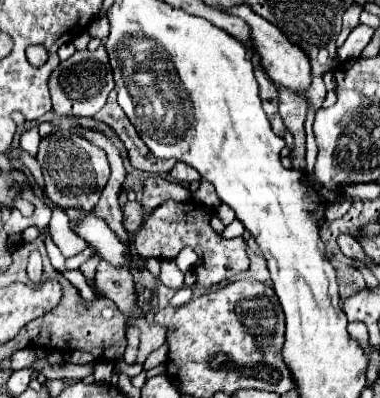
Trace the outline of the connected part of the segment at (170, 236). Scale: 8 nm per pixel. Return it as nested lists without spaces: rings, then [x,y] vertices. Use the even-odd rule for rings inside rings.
[[[167,201],[161,207],[157,207],[141,225],[139,233],[135,235],[135,249],[139,255],[147,257],[159,257],[159,259],[175,259],[177,253],[183,247],[191,247],[197,253],[197,263],[193,265],[193,271],[197,275],[197,287],[213,287],[223,279],[235,277],[249,269],[249,257],[245,253],[245,241],[243,237],[235,239],[221,239],[213,227],[209,225],[211,211],[203,205],[197,205],[193,201]]]

